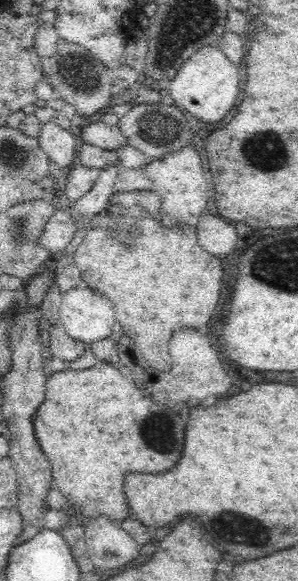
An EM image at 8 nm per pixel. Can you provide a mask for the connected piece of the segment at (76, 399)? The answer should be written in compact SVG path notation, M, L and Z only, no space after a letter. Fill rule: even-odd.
M97 359L89 369L65 368L46 376L45 400L33 421L36 439L52 468L52 485L89 518L106 515L120 523L133 513L123 484L127 473L167 473L181 459L185 423L173 410L147 397L115 366Z

